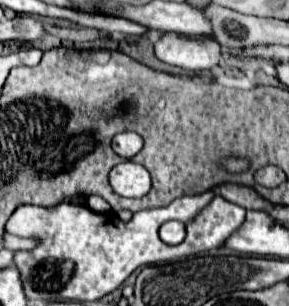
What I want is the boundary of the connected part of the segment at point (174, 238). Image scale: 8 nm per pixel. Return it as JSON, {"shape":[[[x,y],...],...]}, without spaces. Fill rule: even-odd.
{"shape":[[[168,221],[160,227],[160,239],[168,245],[182,243],[186,237],[186,227],[180,221]]]}

